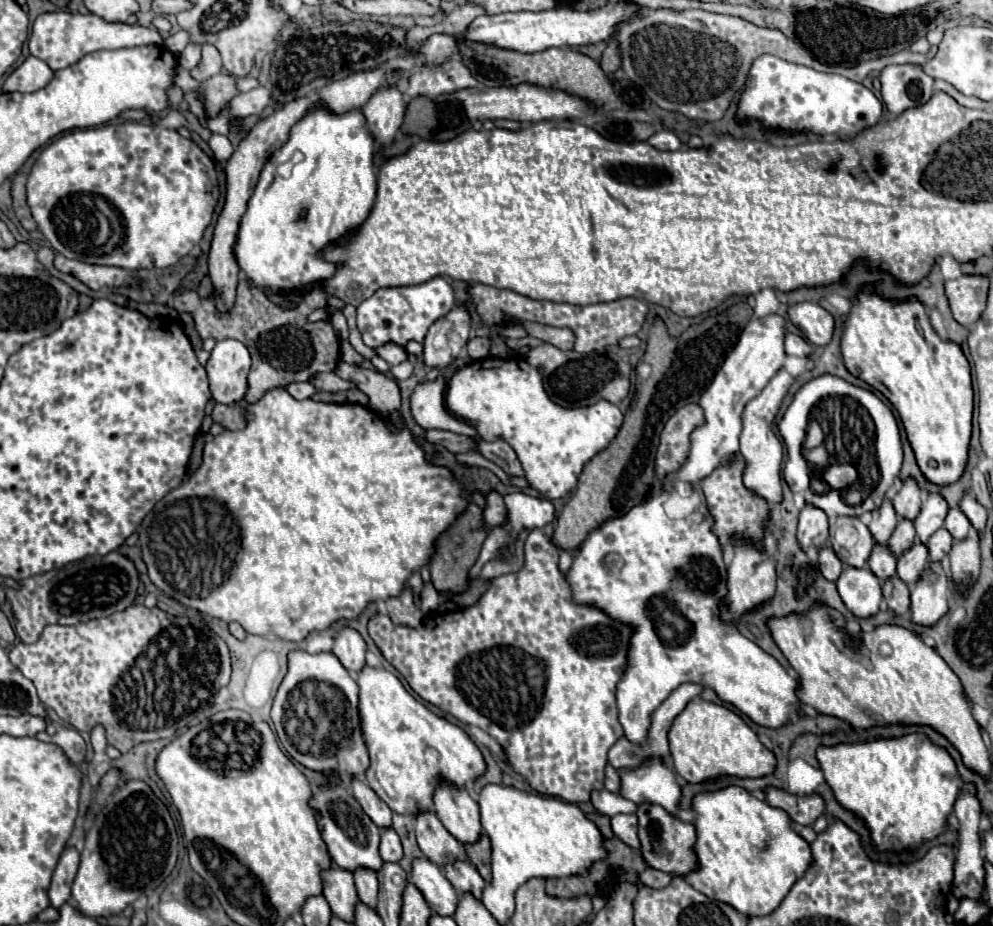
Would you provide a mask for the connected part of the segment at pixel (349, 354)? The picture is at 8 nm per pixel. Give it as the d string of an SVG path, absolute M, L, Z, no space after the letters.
M344 341L344 343L342 343L342 361L346 361L346 363L354 363L354 365L360 365L360 363L364 361L364 357L358 355L358 353L352 349L352 345L350 345L348 341Z

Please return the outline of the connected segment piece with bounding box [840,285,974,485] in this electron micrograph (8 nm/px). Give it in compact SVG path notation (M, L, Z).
M866 285L852 299L850 313L844 319L840 355L846 369L878 389L898 411L916 461L928 481L948 485L960 479L972 433L974 393L970 383L970 365L952 341L942 341L932 329L926 307L918 299L886 299Z

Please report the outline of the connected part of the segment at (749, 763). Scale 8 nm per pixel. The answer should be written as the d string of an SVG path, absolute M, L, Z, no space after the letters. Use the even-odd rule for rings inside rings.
M704 699L690 701L686 709L672 721L668 745L676 771L688 783L714 779L720 773L730 773L738 777L762 777L772 773L776 767L774 753L762 745L758 735L740 715L724 705L716 705Z

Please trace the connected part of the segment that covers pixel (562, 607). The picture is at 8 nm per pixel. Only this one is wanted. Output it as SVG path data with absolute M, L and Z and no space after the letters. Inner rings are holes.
M530 533L528 541L526 541L526 557L528 559L526 559L524 569L518 571L518 573L508 573L508 575L500 575L500 577L492 579L488 591L474 605L470 605L466 609L458 609L458 611L448 611L448 613L446 611L444 613L432 611L424 617L420 627L394 625L388 615L376 613L368 621L368 633L374 639L376 647L382 651L382 655L400 671L400 675L408 681L408 685L424 701L444 709L446 713L454 715L458 721L462 721L466 725L476 725L482 731L486 731L488 735L492 735L500 743L508 765L516 773L524 775L538 793L560 797L568 803L582 803L582 801L590 799L590 793L594 789L604 787L604 769L608 765L608 749L624 735L622 725L618 721L614 691L616 691L616 683L620 681L620 677L624 673L624 667L626 667L626 651L628 651L628 641L630 641L630 629L622 623L612 621L600 609L578 605L578 603L572 601L570 587L564 581L562 573L558 571L558 553L560 553L558 547L550 539L546 539L542 533Z

